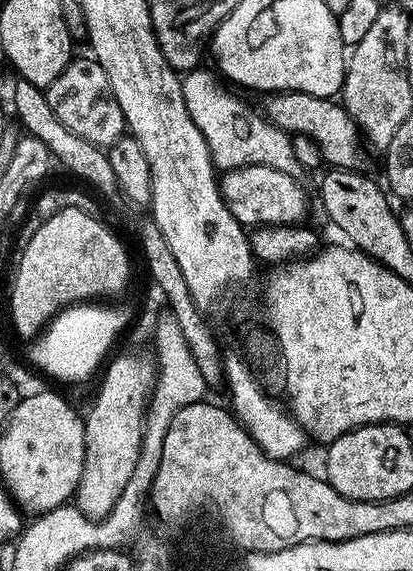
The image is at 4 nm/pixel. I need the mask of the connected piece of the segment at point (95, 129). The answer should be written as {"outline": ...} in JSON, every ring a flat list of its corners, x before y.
{"outline":[[76,57,53,84,45,87,49,108,53,108,57,120,61,120,61,124,65,124,69,132,77,132,77,136,89,140,94,146,111,148,119,129,124,129,123,113,111,94,111,85,101,64,94,57,86,57]]}

